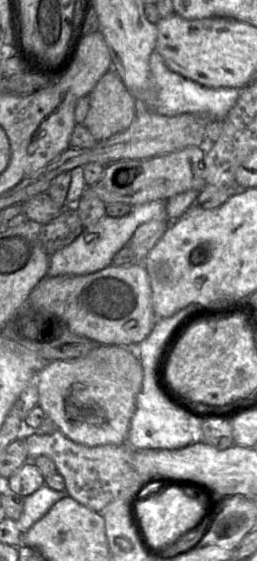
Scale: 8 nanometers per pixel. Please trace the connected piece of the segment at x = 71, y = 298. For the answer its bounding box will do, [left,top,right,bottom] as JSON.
[28,263,157,347]

